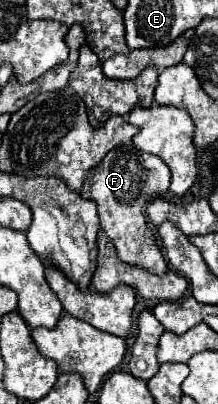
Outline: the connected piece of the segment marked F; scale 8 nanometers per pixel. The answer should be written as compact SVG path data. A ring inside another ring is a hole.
M120 146L120 148L114 148L110 150L102 164L88 176L90 180L84 182L82 190L80 190L80 196L86 198L86 200L94 200L98 204L98 216L100 216L100 228L106 232L106 236L110 238L110 242L114 244L116 248L116 254L122 262L126 264L132 264L132 266L138 266L138 268L144 268L152 274L166 274L168 272L168 266L162 258L162 252L160 248L156 246L156 240L154 240L154 234L152 230L148 228L148 220L146 220L146 208L148 204L156 198L156 196L162 196L168 186L170 186L170 168L158 158L158 156L152 156L152 154L146 154L146 152L140 152L136 150L134 146Z

